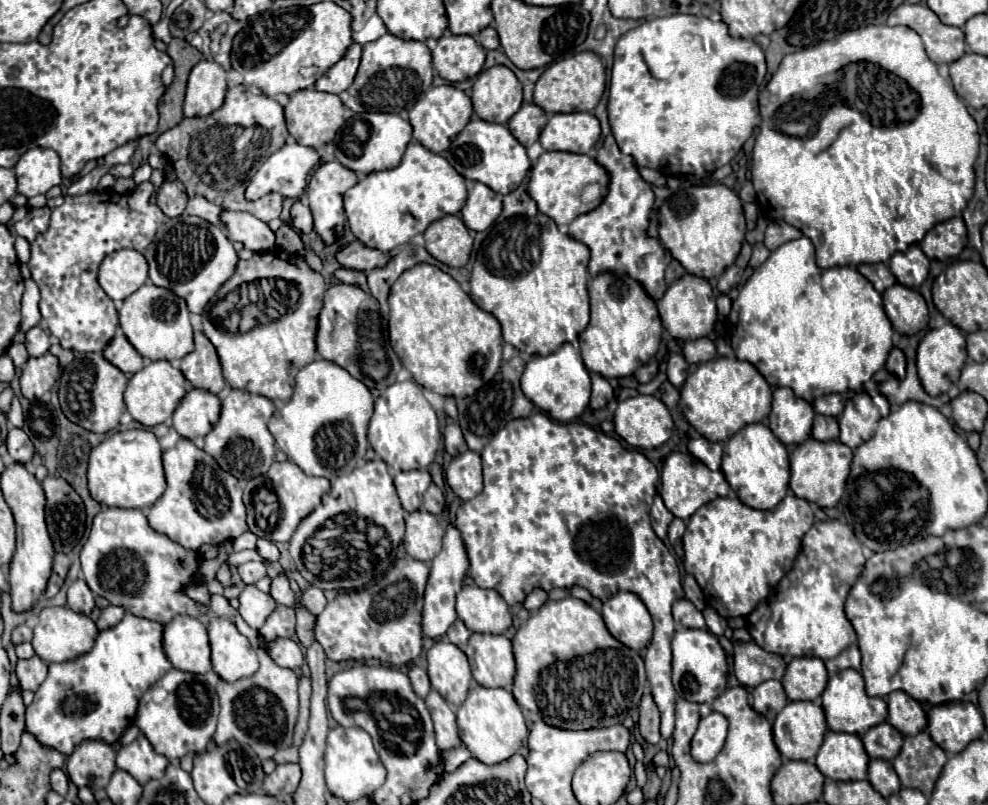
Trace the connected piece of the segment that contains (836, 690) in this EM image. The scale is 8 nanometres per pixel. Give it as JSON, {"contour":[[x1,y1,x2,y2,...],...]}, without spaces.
{"contour":[[853,668,833,674,829,678,829,684,827,684,821,700,823,700,827,724,835,732,851,732,851,734,863,736,869,728,887,720,887,702,883,698,867,696,863,676,861,676,861,672,857,672]]}

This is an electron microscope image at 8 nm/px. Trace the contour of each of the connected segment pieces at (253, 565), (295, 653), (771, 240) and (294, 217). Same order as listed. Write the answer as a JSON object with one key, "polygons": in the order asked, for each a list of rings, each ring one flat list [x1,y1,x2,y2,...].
{"polygons":[[[247,562,247,564,239,566,239,574,241,574,241,578,243,578,245,584,255,584,263,576,267,576,265,566,261,562]],[[279,638,279,640,273,640,269,644,265,644,261,640,261,648,267,650,269,656,279,666,285,666,285,668,291,668,291,670,297,670,301,666,301,646,295,640]],[[769,222,769,226,767,226,767,230,765,230,765,240,763,240,763,244,769,248,769,250,775,250,775,248,779,248,781,244,785,244,785,242,789,242,789,240,795,240,795,238,801,238,803,234,797,230,797,228,793,228,791,224,785,224,785,222]],[[295,202,291,208,291,226,301,232,301,234,309,234,313,230,313,216,311,210,303,204,303,202]]]}

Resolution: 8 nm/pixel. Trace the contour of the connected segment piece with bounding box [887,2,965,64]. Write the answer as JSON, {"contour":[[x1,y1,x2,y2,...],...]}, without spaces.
{"contour":[[903,2,889,14,889,26,909,26,913,28,925,44,925,52,935,64,959,60,965,54,965,34,961,28,941,24,937,14,925,4]]}

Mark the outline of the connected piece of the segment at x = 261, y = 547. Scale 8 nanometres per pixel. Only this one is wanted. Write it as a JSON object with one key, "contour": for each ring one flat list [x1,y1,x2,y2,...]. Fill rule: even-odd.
{"contour":[[259,538,259,540,257,540,257,552,259,552,261,558,265,558,265,560,269,560,269,562,279,560,279,550,277,550,277,546,275,546,273,542,269,542,269,540]]}

